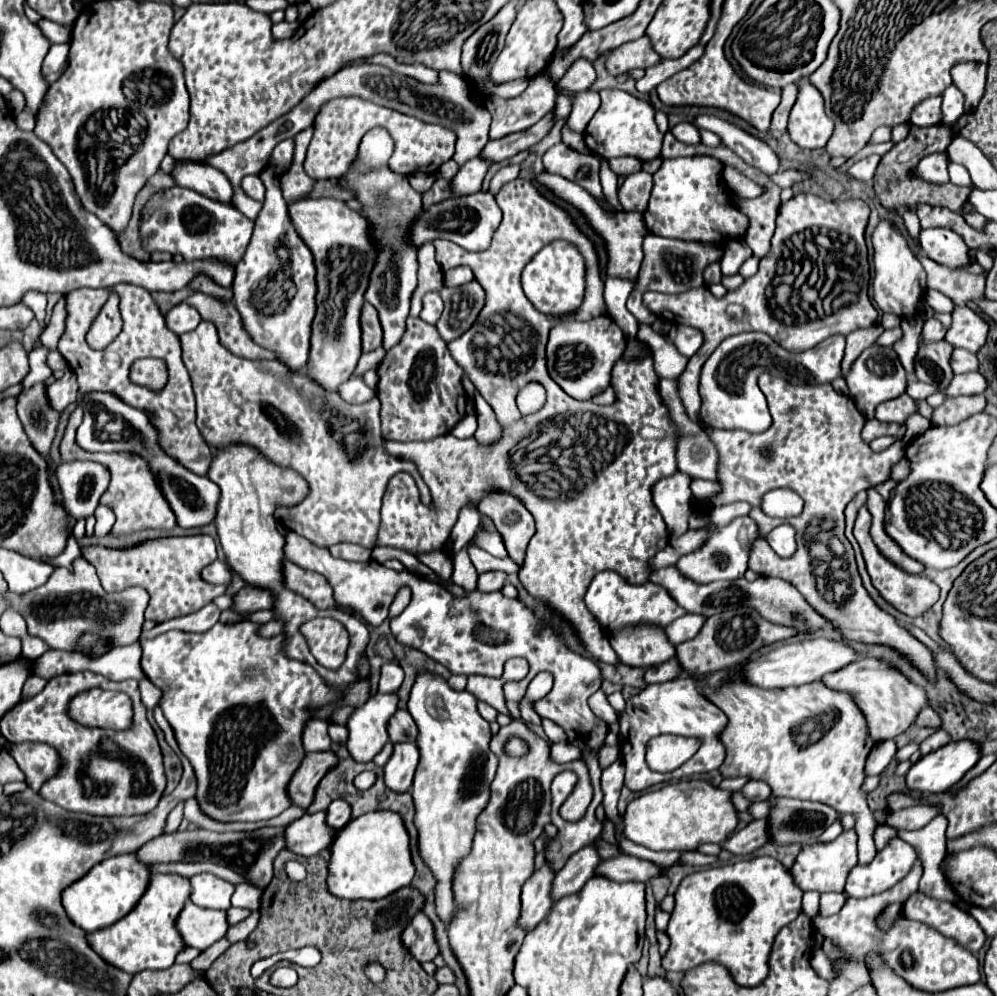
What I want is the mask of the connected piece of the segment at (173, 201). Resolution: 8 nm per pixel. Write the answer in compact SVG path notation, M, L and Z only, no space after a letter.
M172 186L156 192L140 214L140 242L146 252L182 254L186 262L216 258L236 266L250 242L254 222L248 220L236 206L212 200L194 190Z

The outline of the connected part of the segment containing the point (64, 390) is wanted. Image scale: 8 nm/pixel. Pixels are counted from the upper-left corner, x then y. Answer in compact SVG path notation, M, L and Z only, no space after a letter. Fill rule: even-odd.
M66 372L60 380L50 384L46 388L46 396L48 396L48 404L54 410L62 412L68 404L72 404L78 398L78 382L76 382L74 374Z

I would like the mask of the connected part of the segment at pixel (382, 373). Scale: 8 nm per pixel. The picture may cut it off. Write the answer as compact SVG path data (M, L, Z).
M410 316L402 340L386 352L378 368L380 382L376 392L382 402L382 436L396 442L414 442L432 440L452 432L462 420L468 400L460 382L462 374L462 368L450 356L436 326Z

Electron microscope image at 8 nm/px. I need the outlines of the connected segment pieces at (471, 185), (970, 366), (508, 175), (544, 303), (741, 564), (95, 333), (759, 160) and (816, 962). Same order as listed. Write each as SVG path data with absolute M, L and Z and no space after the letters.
M472 158L464 166L460 166L458 174L450 182L452 196L466 196L480 192L486 170L488 170L488 162L482 158Z
M954 348L952 358L950 358L950 366L952 366L954 374L962 374L962 372L978 370L978 360L972 352L968 352L964 348Z
M509 165L504 166L504 168L500 168L496 174L494 174L494 178L492 178L492 182L490 182L490 194L498 194L500 192L500 188L506 184L506 182L512 182L512 180L519 177L520 166L519 165Z
M556 240L542 248L522 272L522 288L528 300L544 314L572 314L584 298L584 262L570 242Z
M742 516L734 522L730 522L728 526L716 530L710 540L698 548L692 554L682 556L676 562L676 568L680 574L684 574L688 580L696 582L696 584L708 584L714 580L736 580L742 578L746 568L748 568L748 552L750 552L750 544L752 540L758 536L758 528L754 526L754 522L748 516Z
M110 296L108 302L98 312L96 320L92 322L86 340L92 348L106 348L118 336L122 329L122 318L118 310L118 296Z
M698 116L694 120L694 126L700 130L716 132L726 148L734 150L746 164L762 170L764 174L772 176L778 172L778 156L772 152L772 148L766 142L740 130L738 126L724 122L716 116Z
M814 950L812 952L812 958L810 958L810 964L812 968L816 970L818 976L830 980L834 976L834 968L832 968L832 962L826 958L826 954L822 950Z

